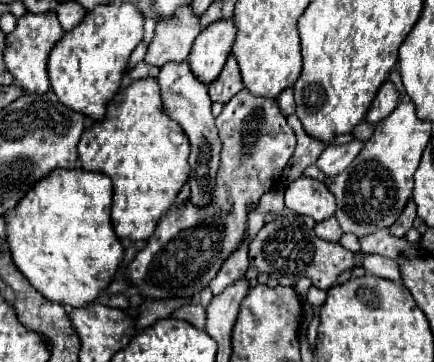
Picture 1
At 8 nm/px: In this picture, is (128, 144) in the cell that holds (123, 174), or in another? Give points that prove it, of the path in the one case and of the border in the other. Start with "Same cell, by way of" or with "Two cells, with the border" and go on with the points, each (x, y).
Same cell, by way of (129, 159)

